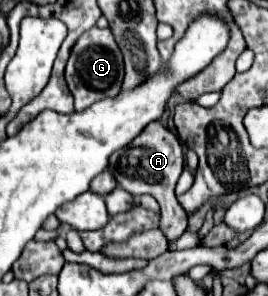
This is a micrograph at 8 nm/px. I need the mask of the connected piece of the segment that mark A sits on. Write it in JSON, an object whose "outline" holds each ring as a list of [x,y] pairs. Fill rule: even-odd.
{"outline":[[[160,122],[148,124],[124,150],[118,150],[116,154],[112,154],[108,170],[112,170],[114,178],[126,192],[134,196],[152,194],[158,200],[162,210],[160,230],[168,240],[176,240],[188,228],[186,212],[174,194],[174,186],[184,170],[184,152],[178,136],[174,136],[166,126],[162,126]]]}

